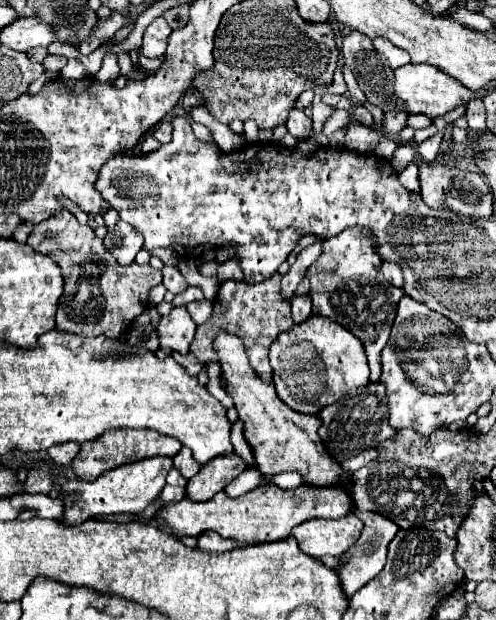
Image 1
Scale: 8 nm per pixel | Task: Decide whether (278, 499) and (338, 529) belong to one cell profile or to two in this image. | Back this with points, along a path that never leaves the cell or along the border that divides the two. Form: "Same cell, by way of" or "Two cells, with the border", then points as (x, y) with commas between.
Two cells, with the border (291, 535), (295, 526), (307, 520), (312, 520), (313, 518), (338, 520), (353, 511)

